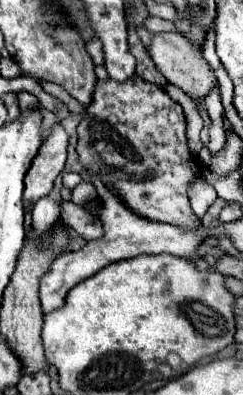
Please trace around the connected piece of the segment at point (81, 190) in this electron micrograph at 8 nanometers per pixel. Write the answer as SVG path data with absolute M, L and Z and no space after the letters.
M80 183L75 189L72 190L71 201L77 205L83 206L87 202L94 200L97 197L95 187L90 183Z

